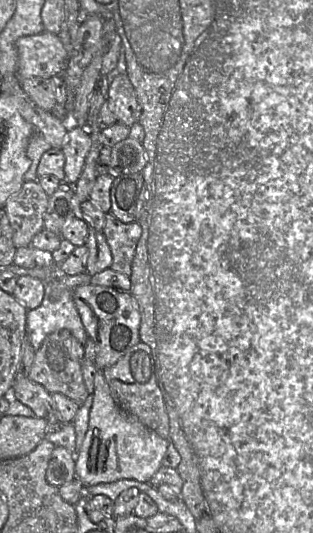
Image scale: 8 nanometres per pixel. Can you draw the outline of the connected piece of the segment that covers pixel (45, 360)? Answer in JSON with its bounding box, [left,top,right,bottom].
[28,332,89,406]

